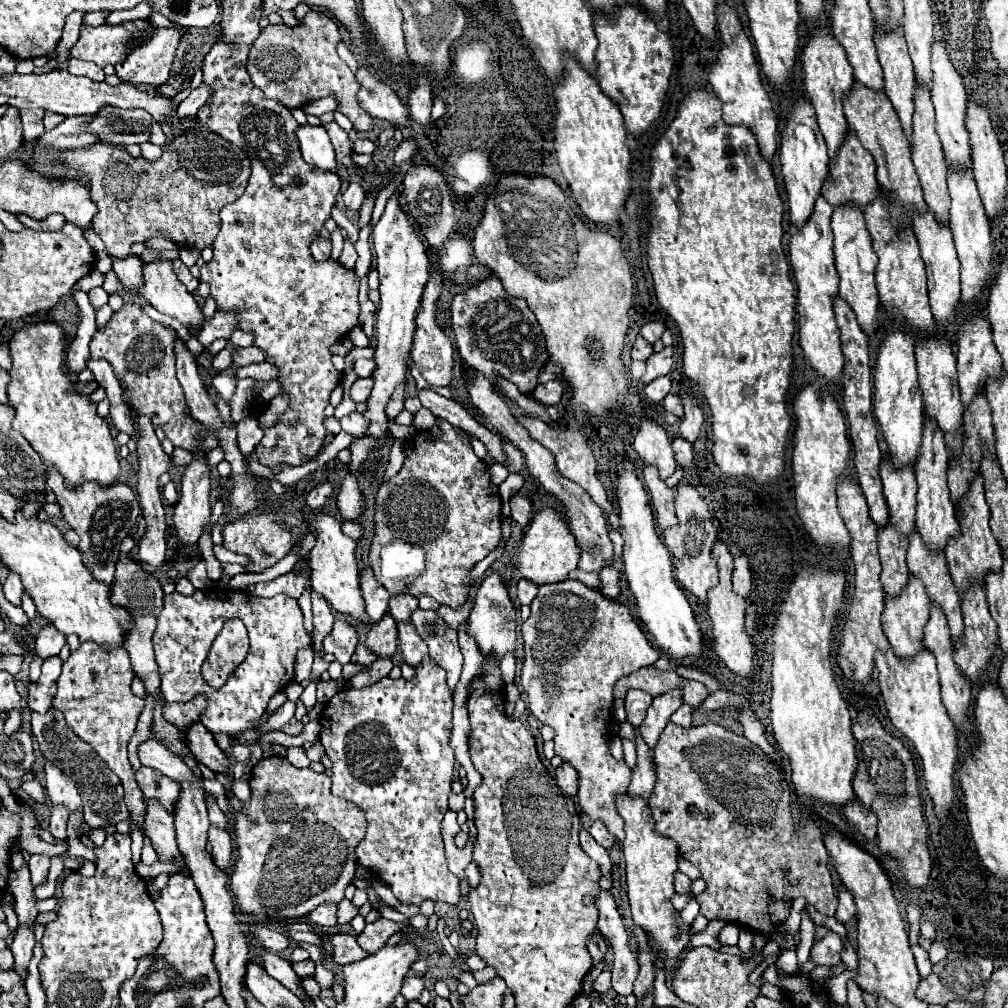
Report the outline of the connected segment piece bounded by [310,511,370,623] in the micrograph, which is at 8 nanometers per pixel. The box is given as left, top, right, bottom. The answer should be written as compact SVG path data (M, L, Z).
M314 511L316 519L312 521L312 531L318 531L316 547L310 551L310 585L318 591L338 613L350 615L360 623L370 623L364 611L364 599L358 585L358 563L356 563L356 541L346 537L340 529L340 521L322 511Z

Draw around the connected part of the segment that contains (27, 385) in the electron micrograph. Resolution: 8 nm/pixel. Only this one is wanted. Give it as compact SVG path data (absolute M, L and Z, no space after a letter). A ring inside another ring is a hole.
M38 321L18 329L10 337L10 383L8 383L8 403L16 409L16 417L12 421L12 429L24 435L24 439L32 445L32 449L42 457L44 463L54 465L68 485L78 485L84 481L100 481L102 485L112 485L120 475L120 461L116 453L116 443L110 435L110 427L106 419L96 413L96 403L92 403L86 395L76 393L76 383L66 367L66 335L62 327L54 321Z

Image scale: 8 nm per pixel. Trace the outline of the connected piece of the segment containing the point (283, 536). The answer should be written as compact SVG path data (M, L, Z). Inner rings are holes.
M274 513L244 515L244 517L238 517L238 519L232 519L232 521L228 521L224 525L222 535L224 535L224 547L226 549L250 557L252 563L246 569L252 571L252 573L272 567L282 557L286 557L290 553L290 549L292 549L292 537L290 537L288 531L284 531L280 519Z

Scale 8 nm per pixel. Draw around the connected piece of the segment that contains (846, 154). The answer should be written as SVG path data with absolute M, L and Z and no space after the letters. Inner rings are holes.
M848 129L846 139L844 139L844 143L838 149L838 155L834 159L830 159L830 163L828 163L828 179L826 179L824 187L822 187L822 195L826 197L826 201L832 207L838 207L838 205L854 201L860 209L864 209L872 199L876 199L878 191L880 191L880 185L876 183L874 157L856 139L856 133L852 129Z

